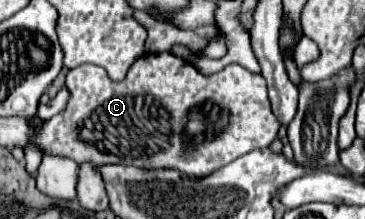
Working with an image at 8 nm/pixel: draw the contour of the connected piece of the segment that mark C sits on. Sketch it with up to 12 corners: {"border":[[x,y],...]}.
{"border":[[67,74],[41,152],[203,178],[281,128],[263,76]]}

